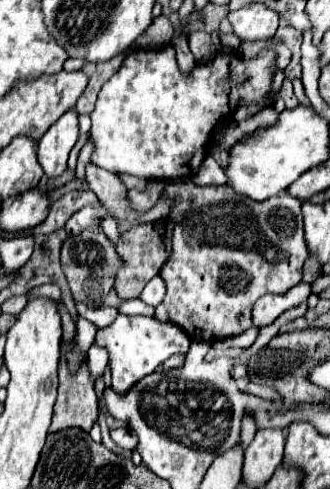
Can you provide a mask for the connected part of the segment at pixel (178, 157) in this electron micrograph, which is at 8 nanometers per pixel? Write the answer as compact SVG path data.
M171 45L161 49L131 51L121 69L103 85L95 111L91 113L91 137L95 143L91 163L111 173L127 173L141 179L179 179L195 175L207 155L207 145L219 123L232 116L238 107L257 103L263 109L271 105L275 57L277 53L273 49L261 49L251 61L245 61L229 51L219 51L213 61L197 63L193 71L185 75L177 65L175 49Z

